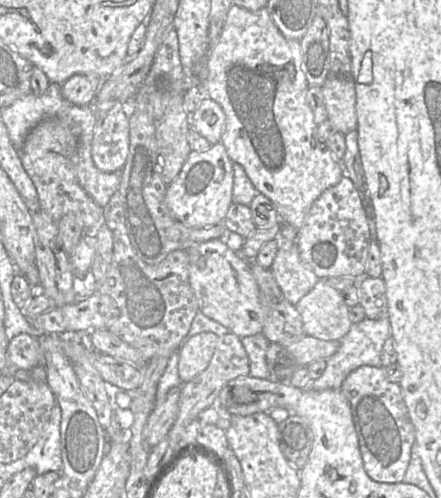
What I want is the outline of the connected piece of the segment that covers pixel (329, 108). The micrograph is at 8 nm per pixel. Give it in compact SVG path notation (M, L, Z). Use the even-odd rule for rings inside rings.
M329 74L321 89L327 121L343 134L356 129L356 90L353 79L341 79Z

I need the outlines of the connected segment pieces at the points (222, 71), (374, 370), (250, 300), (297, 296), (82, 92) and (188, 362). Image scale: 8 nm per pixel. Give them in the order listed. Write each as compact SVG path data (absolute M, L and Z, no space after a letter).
M232 5L228 12L221 35L215 47L208 55L205 89L208 96L216 101L225 113L226 119L221 143L225 146L231 160L243 167L258 193L265 195L272 201L282 223L292 225L296 228L301 228L314 201L325 190L335 185L341 179L344 175L344 169L341 164L341 160L336 159L333 153L323 146L316 138L315 131L317 124L314 120L313 110L307 100L308 83L302 68L300 42L298 40L287 39L283 36L272 21L266 7L258 11L248 11L244 8Z
M361 366L346 377L340 390L350 406L367 475L375 482L402 482L411 459L415 431L399 384L388 381L381 367Z
M222 238L198 243L186 251L189 255L190 286L199 311L240 338L262 333L267 311L250 262L230 249Z
M280 242L280 248L269 269L286 300L293 305L296 305L320 280L301 260L296 243Z
M75 74L62 85L62 96L78 106L92 105L106 76L98 74Z
M199 333L187 338L178 351L178 375L182 383L189 382L201 374L209 365L219 336Z

